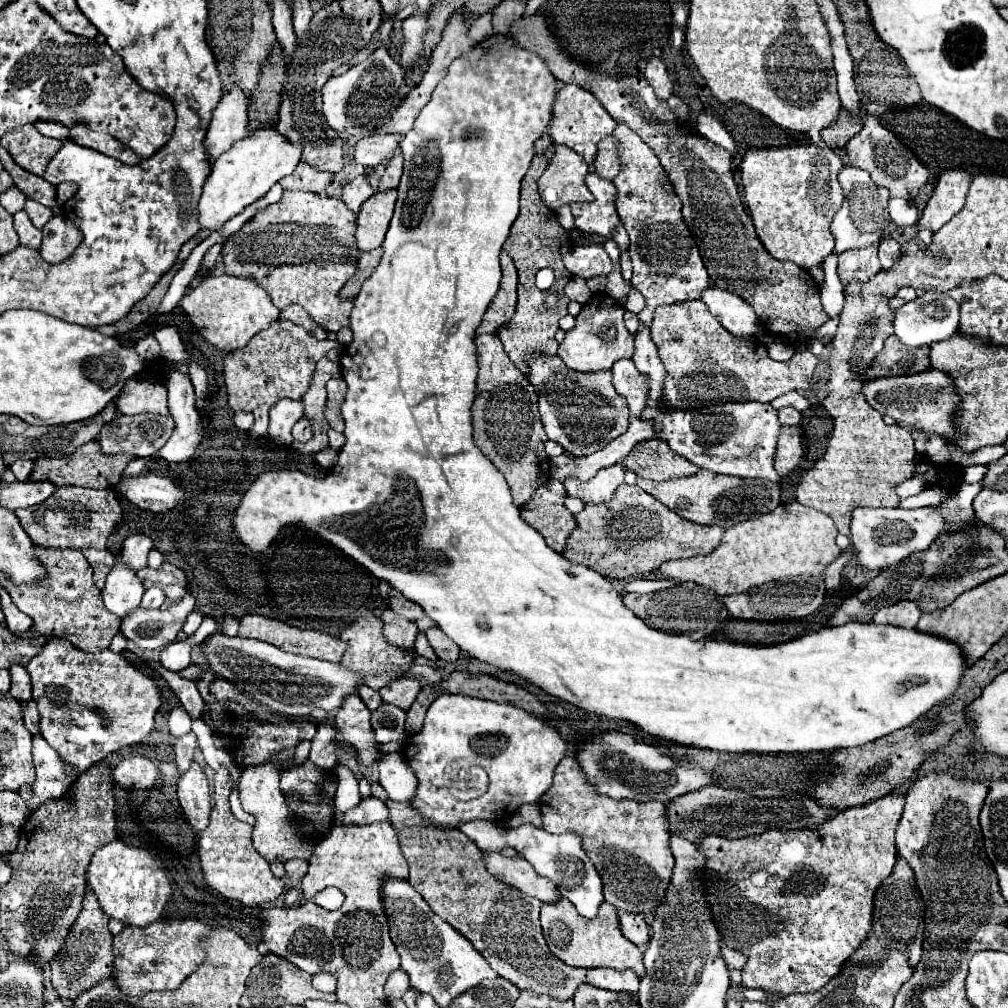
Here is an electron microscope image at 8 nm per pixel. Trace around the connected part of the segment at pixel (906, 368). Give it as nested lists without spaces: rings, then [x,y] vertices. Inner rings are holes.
[[[895,335],[885,341],[883,351],[875,357],[869,377],[901,377],[927,371],[929,363],[929,347],[905,347]]]

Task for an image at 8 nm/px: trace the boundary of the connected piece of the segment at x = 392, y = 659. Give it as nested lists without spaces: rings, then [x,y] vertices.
[[[375,615],[359,617],[339,637],[343,643],[347,643],[347,651],[343,655],[341,665],[349,667],[349,671],[357,671],[365,679],[365,683],[373,689],[385,687],[397,677],[397,671],[405,671],[405,667],[413,667],[413,663],[419,661],[415,647],[411,647],[409,651],[401,651],[401,647],[393,647],[391,643],[385,643],[383,621]]]

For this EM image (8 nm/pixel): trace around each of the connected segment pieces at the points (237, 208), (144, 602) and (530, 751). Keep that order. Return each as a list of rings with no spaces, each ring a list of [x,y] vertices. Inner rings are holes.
[[[257,129],[249,133],[243,141],[237,141],[227,153],[223,153],[207,177],[203,195],[199,199],[199,227],[201,229],[219,229],[223,223],[239,215],[245,207],[261,199],[281,177],[289,175],[299,163],[301,151],[291,145],[275,129]]]
[[[147,589],[143,593],[143,599],[141,599],[141,607],[145,609],[157,609],[157,607],[163,607],[165,603],[165,595],[161,589]]]
[[[439,695],[425,713],[423,729],[415,735],[409,735],[407,741],[403,743],[403,753],[407,757],[407,763],[417,777],[417,791],[415,797],[409,801],[409,805],[413,807],[413,811],[417,811],[417,815],[425,823],[441,829],[455,829],[459,827],[459,823],[475,821],[475,819],[503,821],[511,813],[515,813],[517,807],[525,803],[537,803],[541,799],[541,795],[551,787],[553,771],[561,761],[563,751],[565,751],[565,743],[559,737],[559,733],[523,709],[485,701],[485,699],[475,699],[467,695]],[[455,759],[469,759],[473,763],[479,763],[487,771],[489,789],[485,795],[471,801],[459,801],[447,791],[443,775],[445,775],[445,767]]]

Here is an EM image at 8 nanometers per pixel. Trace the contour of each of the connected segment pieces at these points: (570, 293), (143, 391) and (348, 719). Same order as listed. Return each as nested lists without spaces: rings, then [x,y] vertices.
[[[573,277],[571,283],[565,287],[565,295],[571,299],[571,301],[577,301],[581,305],[585,305],[589,299],[591,299],[591,291],[587,287],[587,283],[579,277]]]
[[[133,377],[129,379],[129,383],[125,383],[125,391],[121,391],[117,399],[117,409],[123,415],[137,415],[137,413],[169,415],[165,385]]]
[[[357,691],[349,693],[345,697],[345,703],[341,703],[341,707],[337,709],[335,731],[339,739],[351,743],[357,749],[357,759],[363,765],[371,767],[379,759],[379,753],[375,751],[377,741],[373,739],[371,733],[369,709],[365,707],[365,703],[361,703]]]

